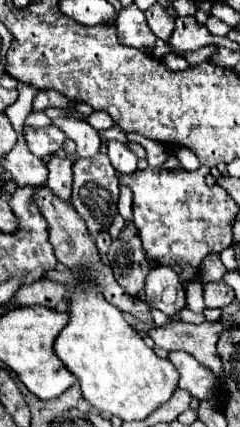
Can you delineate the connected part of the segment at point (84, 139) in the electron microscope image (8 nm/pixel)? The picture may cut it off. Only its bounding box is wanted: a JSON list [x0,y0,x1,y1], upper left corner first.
[52,117,100,157]

